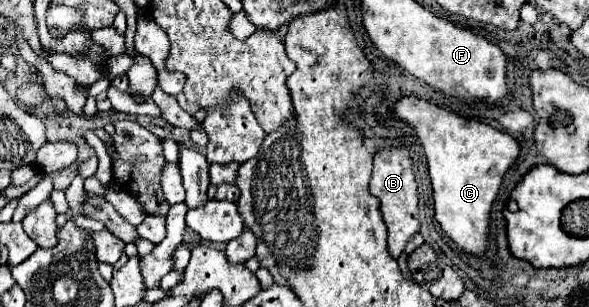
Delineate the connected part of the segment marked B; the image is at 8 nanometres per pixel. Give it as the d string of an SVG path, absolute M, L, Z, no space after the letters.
M386 146L374 154L374 170L370 180L370 192L380 200L380 212L388 228L388 252L398 258L412 234L420 230L418 222L418 192L412 172L412 160L406 148Z

